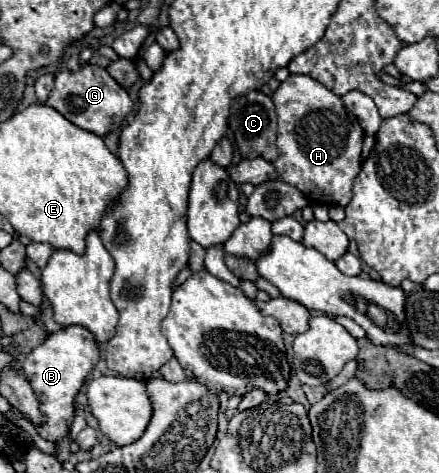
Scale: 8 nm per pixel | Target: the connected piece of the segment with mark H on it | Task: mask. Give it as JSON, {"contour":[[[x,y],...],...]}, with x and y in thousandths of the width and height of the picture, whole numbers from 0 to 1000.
{"contour":[[[663,156],[622,199],[626,233],[636,245],[636,275],[631,275],[631,313],[636,334],[622,342],[640,381],[681,397],[704,427],[713,431],[772,431],[790,436],[804,419],[804,385],[822,359],[822,304],[827,304],[827,275],[822,266],[800,254],[790,241],[777,207],[745,190],[731,173],[704,161],[672,161]]]}

